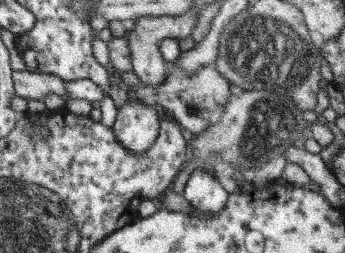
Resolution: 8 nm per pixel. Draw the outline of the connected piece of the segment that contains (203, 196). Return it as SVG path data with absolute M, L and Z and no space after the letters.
M207 169L193 170L184 187L184 197L195 209L207 213L218 213L222 211L229 200L229 193L219 183L213 173Z

